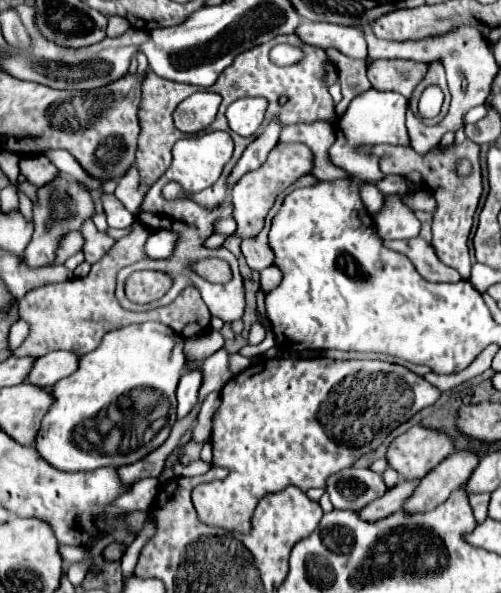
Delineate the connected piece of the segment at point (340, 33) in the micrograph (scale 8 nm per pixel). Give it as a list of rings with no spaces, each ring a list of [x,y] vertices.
[[[299,22],[299,30],[295,34],[311,46],[317,48],[339,48],[345,56],[351,58],[367,58],[367,44],[363,38],[363,32],[359,28],[351,26],[339,26],[339,24],[317,24],[317,22]]]

